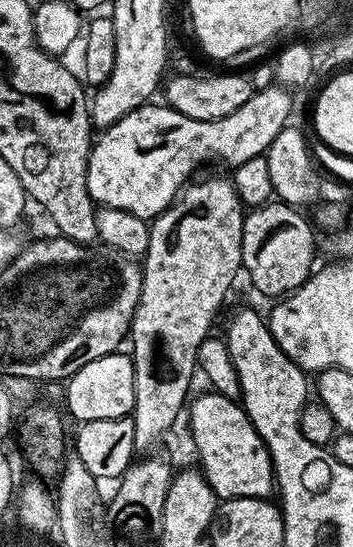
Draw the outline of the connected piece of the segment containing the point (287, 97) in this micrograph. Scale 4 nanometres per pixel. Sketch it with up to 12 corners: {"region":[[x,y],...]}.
{"region":[[286,87],[210,122],[146,104],[100,131],[87,192],[158,218],[204,162],[235,168],[290,125]]}

